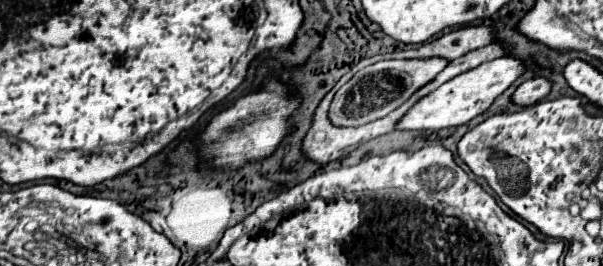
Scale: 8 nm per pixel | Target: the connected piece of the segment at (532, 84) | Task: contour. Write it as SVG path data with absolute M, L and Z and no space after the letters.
M538 76L538 78L532 78L532 80L526 80L524 84L518 86L518 90L514 92L512 100L520 106L530 106L534 102L540 102L544 100L552 90L552 82L546 80L544 76Z

